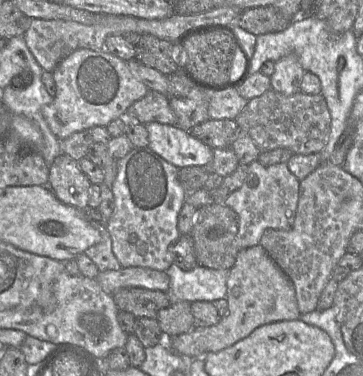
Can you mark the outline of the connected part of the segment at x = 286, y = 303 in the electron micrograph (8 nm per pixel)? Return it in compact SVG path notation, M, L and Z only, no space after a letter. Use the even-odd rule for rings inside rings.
M260 245L239 251L235 264L229 270L226 300L227 314L217 324L205 328L192 328L189 332L172 338L165 336L165 342L183 357L202 358L208 353L215 353L234 345L262 325L299 319L301 315L293 283Z

